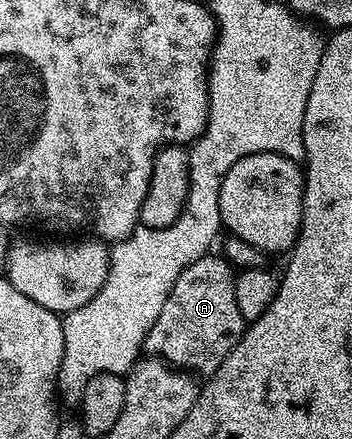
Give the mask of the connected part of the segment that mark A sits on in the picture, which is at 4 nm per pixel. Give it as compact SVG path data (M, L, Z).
M214 254L192 261L176 277L176 285L172 285L172 293L168 293L168 301L164 301L164 309L160 309L160 317L156 317L156 325L152 325L144 344L151 356L190 373L214 372L248 326L240 309L234 307L235 268L221 254Z

